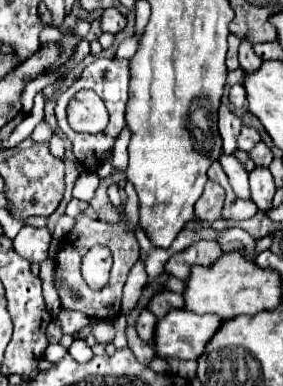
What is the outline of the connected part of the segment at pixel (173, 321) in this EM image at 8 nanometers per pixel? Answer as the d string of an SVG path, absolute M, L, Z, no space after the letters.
M170 309L156 321L152 351L160 359L198 359L208 339L216 333L222 319L216 315L196 315L188 309Z

